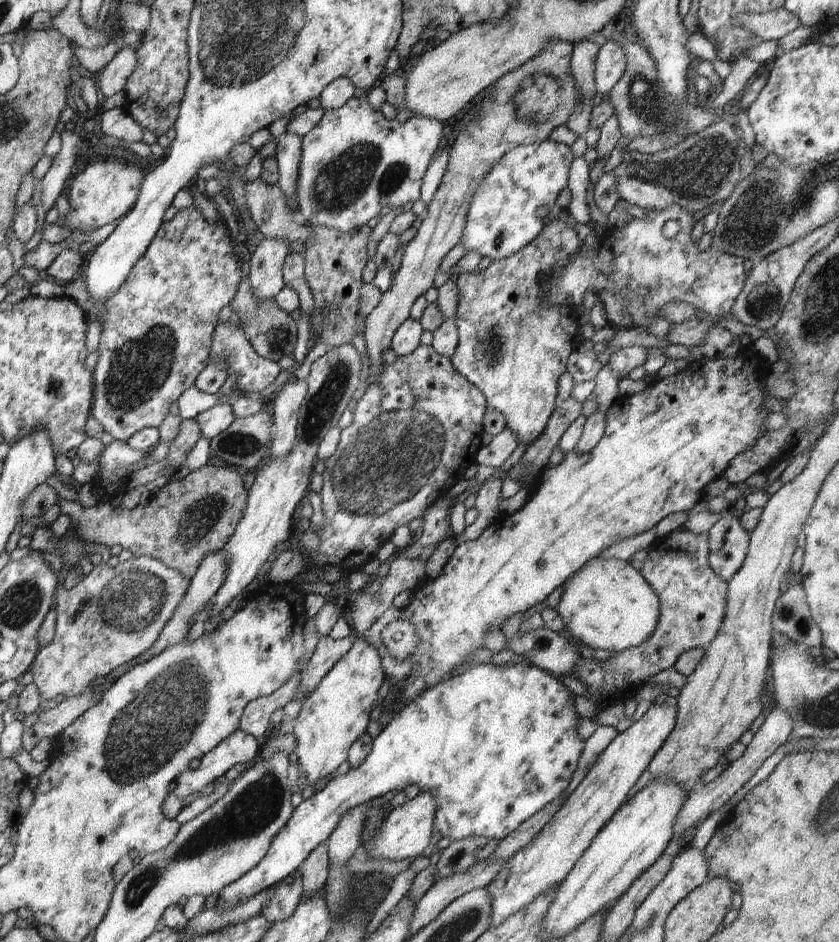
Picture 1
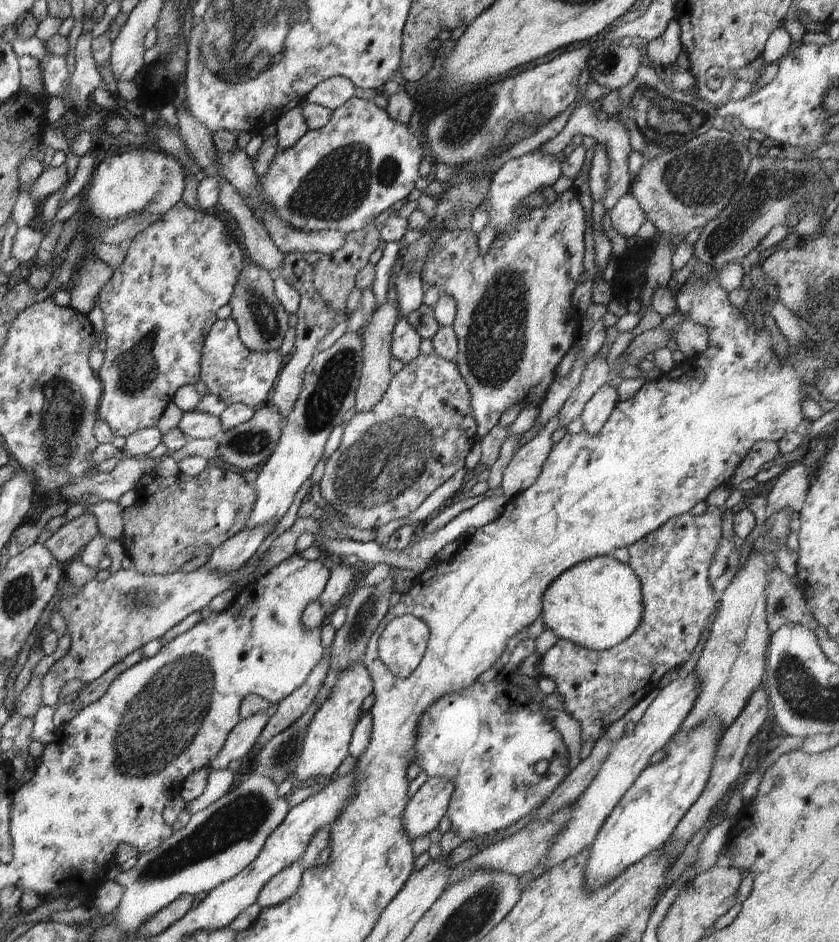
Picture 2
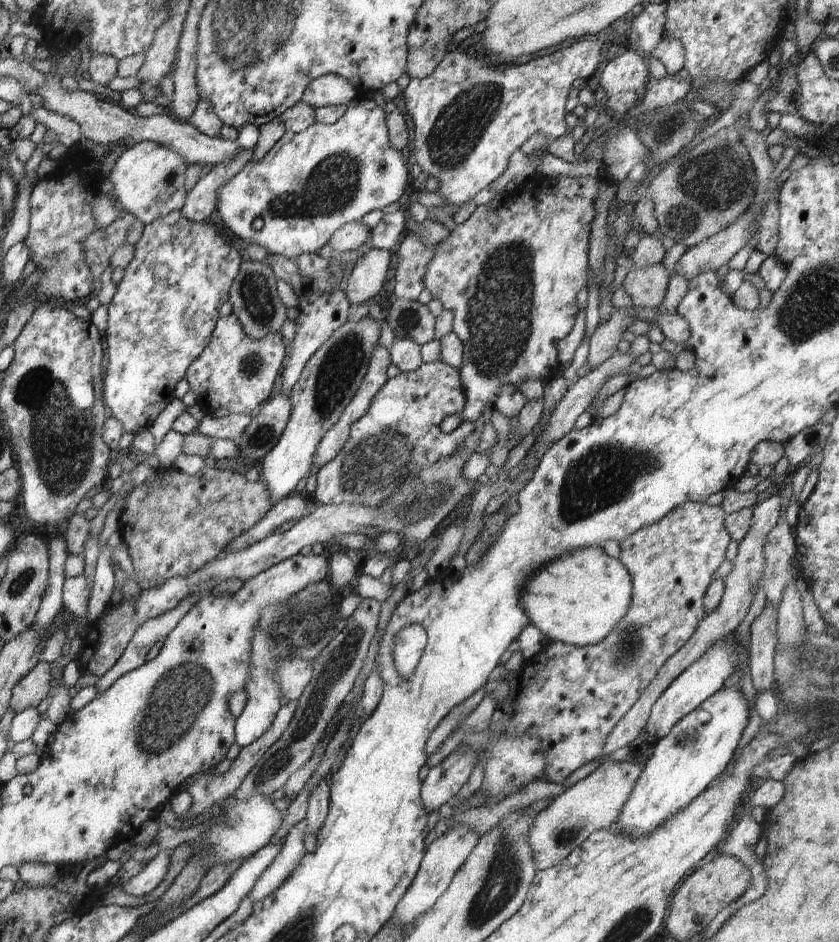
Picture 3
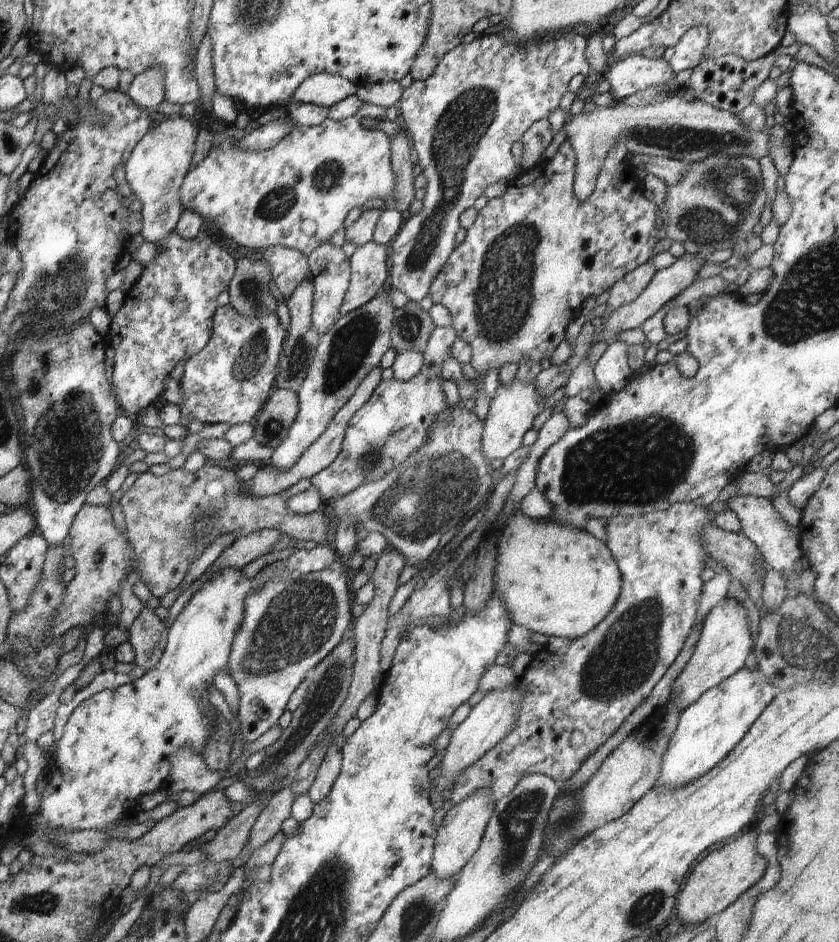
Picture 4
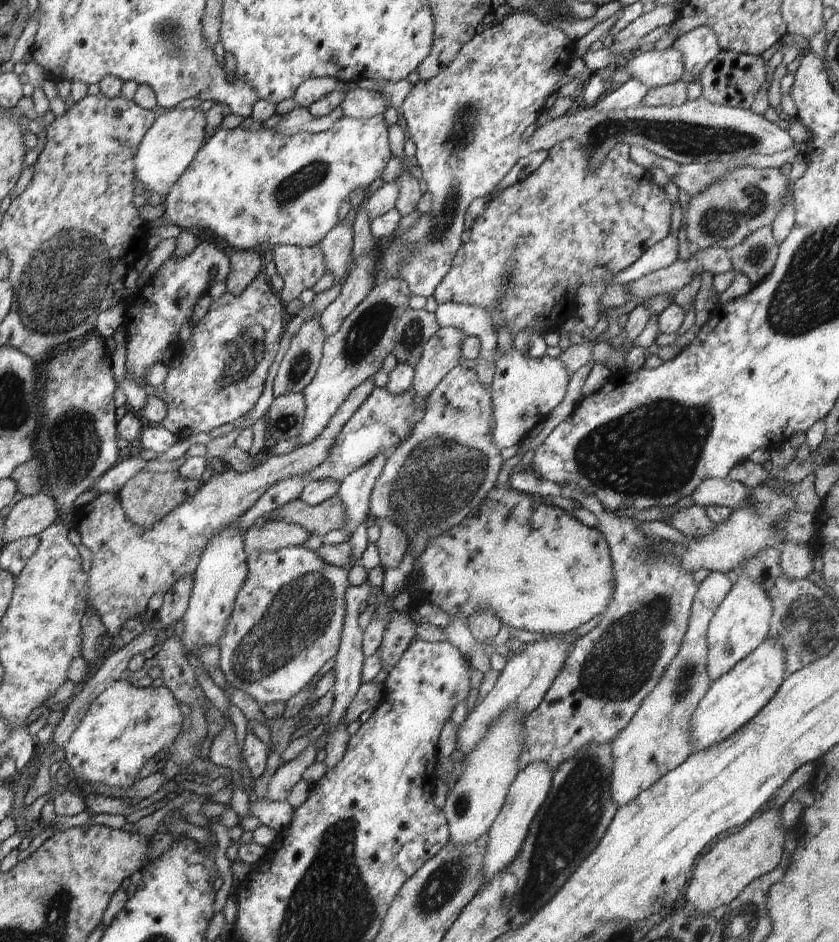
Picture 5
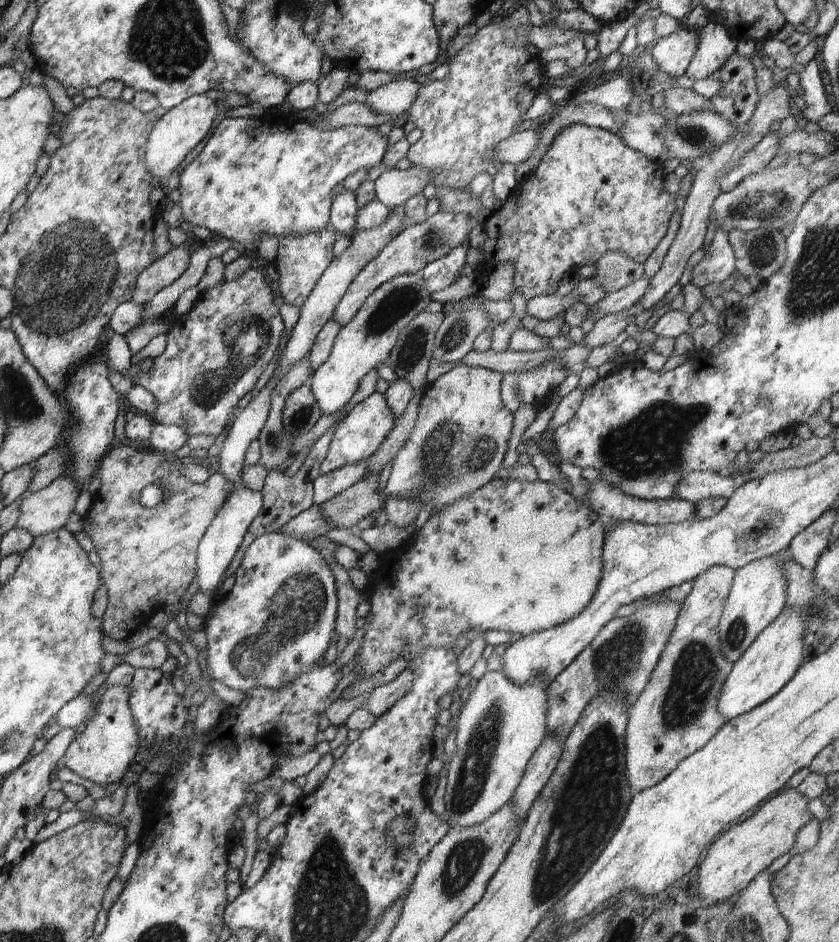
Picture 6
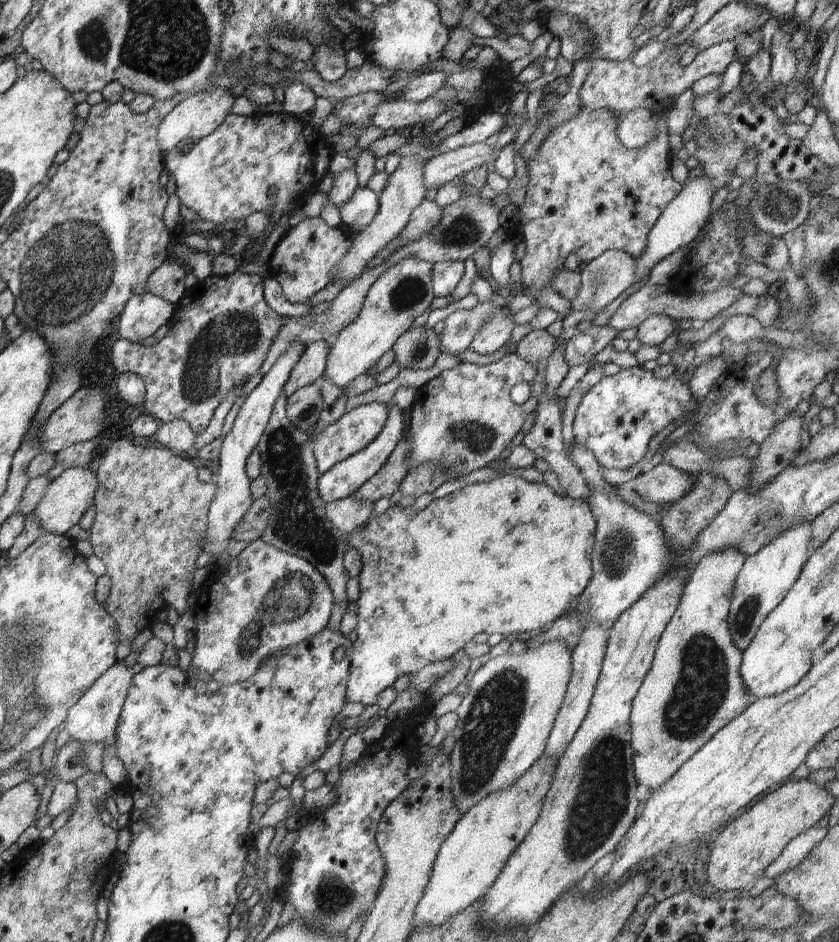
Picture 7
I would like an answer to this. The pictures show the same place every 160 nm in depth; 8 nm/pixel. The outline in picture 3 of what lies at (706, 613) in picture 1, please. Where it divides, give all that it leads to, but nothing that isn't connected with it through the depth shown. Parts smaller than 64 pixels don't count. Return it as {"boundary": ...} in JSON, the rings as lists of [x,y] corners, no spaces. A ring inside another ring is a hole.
{"boundary":[[[687,502],[671,510],[657,523],[626,537],[619,544],[618,560],[633,578],[633,596],[626,614],[611,628],[611,633],[602,642],[583,647],[552,641],[524,662],[524,671],[517,676],[514,692],[518,707],[505,728],[505,734],[510,737],[528,735],[541,741],[541,752],[545,757],[542,781],[562,783],[580,766],[600,757],[612,729],[636,704],[666,660],[694,634],[706,616],[703,611],[706,589],[713,579],[712,574],[724,562],[731,540],[724,526],[725,517],[721,506]]]}

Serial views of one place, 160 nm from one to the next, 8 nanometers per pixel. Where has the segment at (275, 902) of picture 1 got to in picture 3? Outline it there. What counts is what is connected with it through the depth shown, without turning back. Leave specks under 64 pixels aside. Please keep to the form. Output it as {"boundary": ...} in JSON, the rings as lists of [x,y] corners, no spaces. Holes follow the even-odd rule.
{"boundary":[[[308,821],[297,822],[290,830],[272,864],[257,878],[249,898],[259,901],[278,889],[290,873],[299,865],[305,852],[304,835],[309,831]]]}

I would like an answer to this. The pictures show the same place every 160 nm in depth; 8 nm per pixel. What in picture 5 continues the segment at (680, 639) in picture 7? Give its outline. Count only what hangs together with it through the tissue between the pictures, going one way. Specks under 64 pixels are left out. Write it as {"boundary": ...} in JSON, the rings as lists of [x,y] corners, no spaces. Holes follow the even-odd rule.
{"boundary":[[[711,571],[704,582],[698,585],[698,591],[694,598],[690,619],[688,620],[687,630],[680,644],[677,656],[674,656],[673,662],[666,668],[666,672],[662,674],[662,680],[659,684],[646,696],[642,702],[640,709],[630,720],[630,724],[626,726],[612,740],[612,772],[610,772],[610,798],[614,800],[614,804],[619,808],[630,804],[636,796],[640,796],[648,788],[653,787],[658,780],[662,779],[668,772],[675,770],[683,764],[692,755],[692,740],[690,740],[690,718],[698,706],[698,702],[704,698],[704,694],[710,688],[710,678],[706,674],[706,662],[708,653],[707,631],[714,617],[715,611],[720,604],[726,599],[727,593],[731,590],[731,582],[727,574],[719,571]]]}

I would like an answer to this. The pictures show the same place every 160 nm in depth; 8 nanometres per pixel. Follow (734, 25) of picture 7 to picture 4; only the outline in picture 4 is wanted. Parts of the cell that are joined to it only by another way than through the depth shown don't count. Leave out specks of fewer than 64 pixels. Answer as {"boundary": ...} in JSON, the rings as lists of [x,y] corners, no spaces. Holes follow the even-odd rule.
{"boundary":[[[627,55],[605,68],[603,79],[612,85],[616,101],[648,87],[662,86],[675,77],[672,67],[662,57]]]}

